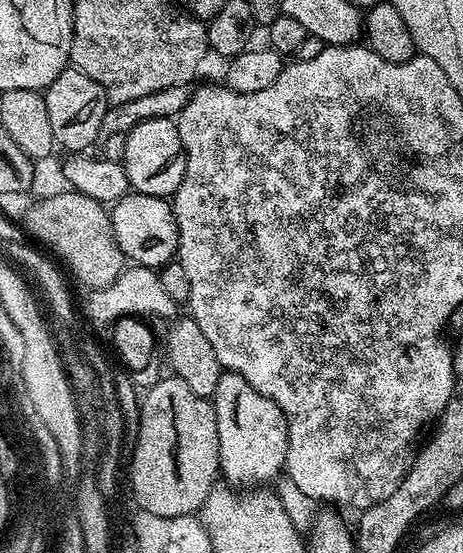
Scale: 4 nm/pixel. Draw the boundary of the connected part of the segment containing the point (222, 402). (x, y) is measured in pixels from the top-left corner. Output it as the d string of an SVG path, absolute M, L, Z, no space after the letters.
M222 372L211 399L219 428L221 474L229 484L269 484L285 469L289 429L285 414L263 392L255 392L243 376Z

